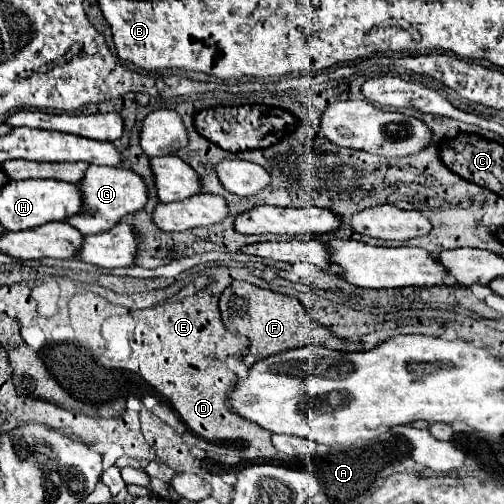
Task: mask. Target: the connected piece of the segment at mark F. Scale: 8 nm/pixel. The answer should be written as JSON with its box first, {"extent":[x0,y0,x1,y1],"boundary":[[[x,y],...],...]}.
{"extent":[220,281,362,367],"boundary":[[[234,281],[230,283],[222,297],[220,297],[220,313],[224,319],[224,325],[230,333],[246,335],[250,339],[250,355],[244,357],[244,363],[250,367],[258,359],[298,349],[304,345],[322,345],[338,351],[360,351],[362,345],[358,341],[342,341],[334,337],[328,329],[320,327],[312,317],[308,317],[308,311],[304,305],[290,295],[280,295],[262,287],[256,287],[248,281]]]}

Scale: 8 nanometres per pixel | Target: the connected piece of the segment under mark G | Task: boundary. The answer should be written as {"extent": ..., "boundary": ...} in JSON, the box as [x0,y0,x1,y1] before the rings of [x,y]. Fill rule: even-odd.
{"extent":[68,165,148,235],"boundary":[[[90,165],[86,169],[84,179],[80,181],[80,189],[82,189],[82,197],[84,197],[84,209],[80,215],[70,217],[68,223],[74,225],[84,235],[104,233],[104,229],[112,229],[112,225],[118,225],[122,221],[122,217],[144,209],[144,205],[148,201],[146,181],[138,173],[132,173],[132,169]]]}

